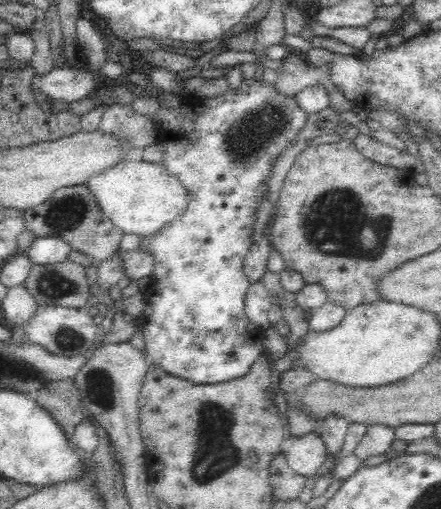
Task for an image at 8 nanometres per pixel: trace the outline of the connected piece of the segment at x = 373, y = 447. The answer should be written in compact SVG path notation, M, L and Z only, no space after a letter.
M383 424L367 425L367 431L354 449L354 454L362 462L374 455L390 454L390 447L395 441L394 427Z

